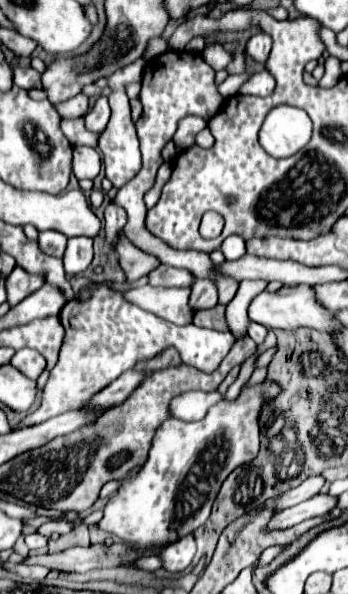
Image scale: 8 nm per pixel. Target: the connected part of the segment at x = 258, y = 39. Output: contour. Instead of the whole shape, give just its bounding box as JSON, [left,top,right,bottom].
[247,31,273,63]

